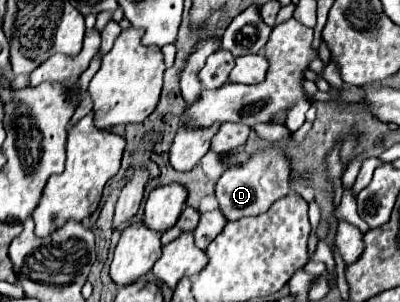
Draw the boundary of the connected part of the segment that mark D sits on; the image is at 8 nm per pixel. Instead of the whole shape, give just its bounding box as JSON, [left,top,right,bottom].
[217,148,289,220]

